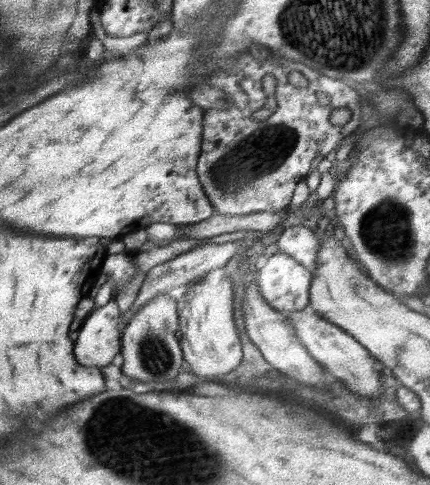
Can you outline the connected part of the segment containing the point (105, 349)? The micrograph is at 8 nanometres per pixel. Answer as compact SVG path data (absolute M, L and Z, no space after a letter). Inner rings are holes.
M112 300L84 318L74 348L78 363L100 368L111 364L114 356L120 354L123 336L118 329L118 319L121 315Z

